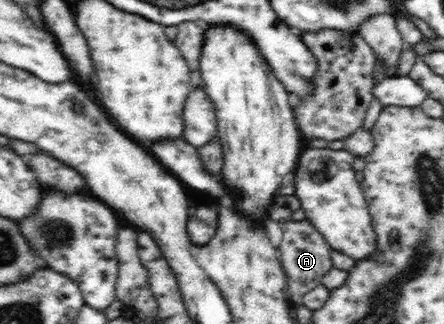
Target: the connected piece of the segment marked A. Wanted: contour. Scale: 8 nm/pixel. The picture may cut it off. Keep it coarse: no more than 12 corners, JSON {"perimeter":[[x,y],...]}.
{"perimeter":[[307,219],[279,223],[286,299],[321,285],[332,246]]}

